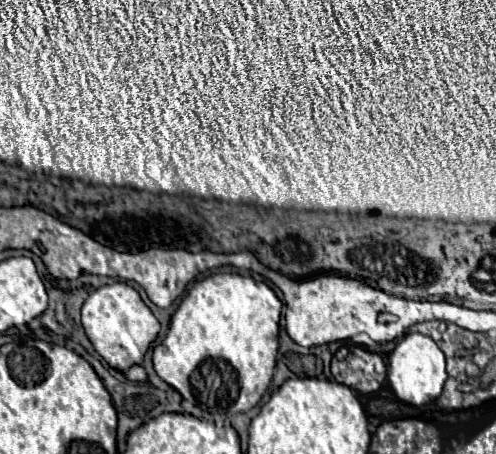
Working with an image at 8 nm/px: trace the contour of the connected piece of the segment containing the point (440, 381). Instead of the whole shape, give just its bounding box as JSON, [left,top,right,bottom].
[388,334,446,406]

